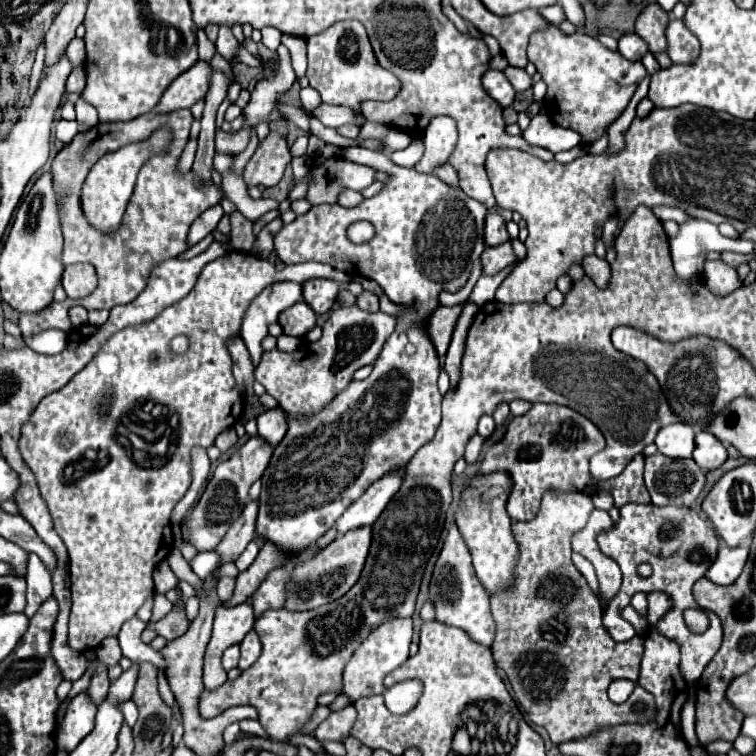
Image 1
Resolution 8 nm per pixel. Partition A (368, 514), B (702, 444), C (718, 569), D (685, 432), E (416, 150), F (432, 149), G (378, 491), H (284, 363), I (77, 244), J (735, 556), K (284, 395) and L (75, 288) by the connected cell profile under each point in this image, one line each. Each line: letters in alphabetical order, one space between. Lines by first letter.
A G
B
C J
D
E
F
H K
I
L

